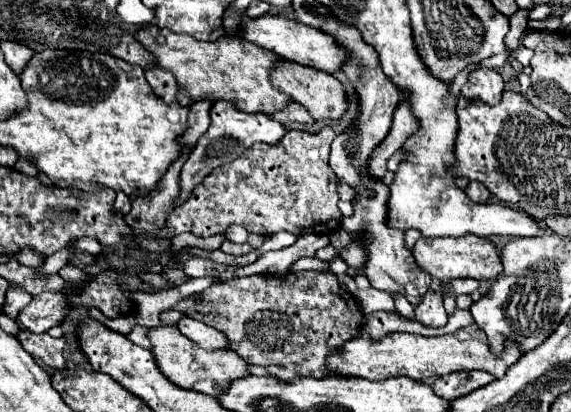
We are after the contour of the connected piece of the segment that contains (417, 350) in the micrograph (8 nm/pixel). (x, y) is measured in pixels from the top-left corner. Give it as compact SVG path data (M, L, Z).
M475 323L469 327L463 327L455 331L453 335L443 335L443 337L423 337L423 335L411 335L411 333L387 333L381 339L371 339L367 331L359 331L357 337L347 341L343 347L335 349L327 361L325 367L331 373L339 375L355 375L355 377L365 377L371 381L381 381L397 375L411 377L415 381L423 381L429 377L443 377L453 371L473 371L481 369L497 379L505 375L505 371L519 361L523 351L515 341L507 341L505 351L501 355L493 355L487 343L487 335L483 329L479 329Z

